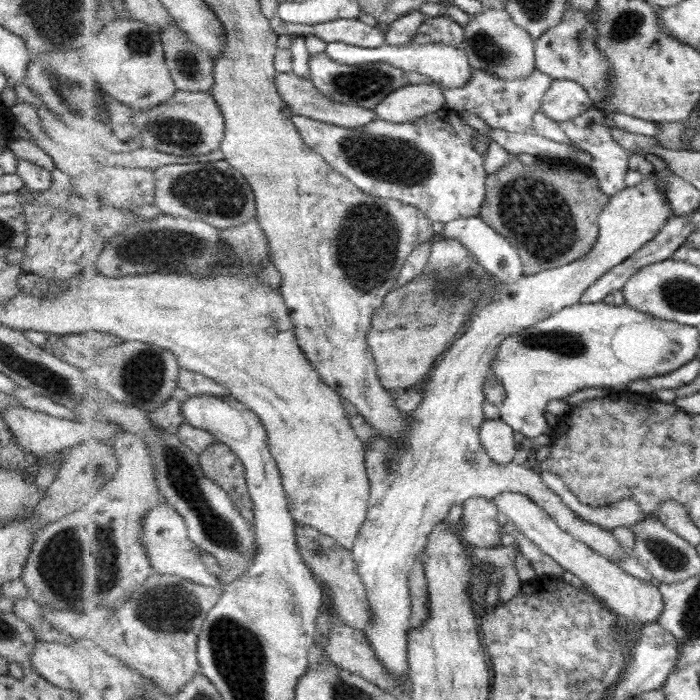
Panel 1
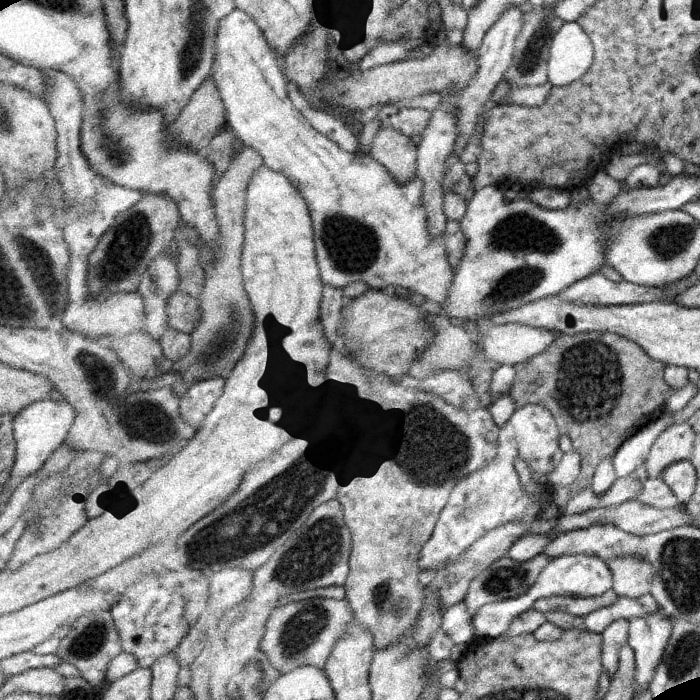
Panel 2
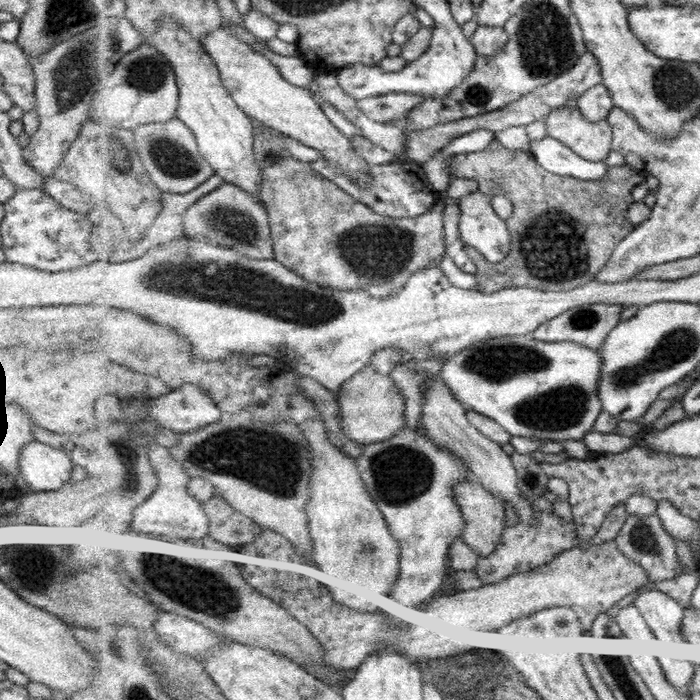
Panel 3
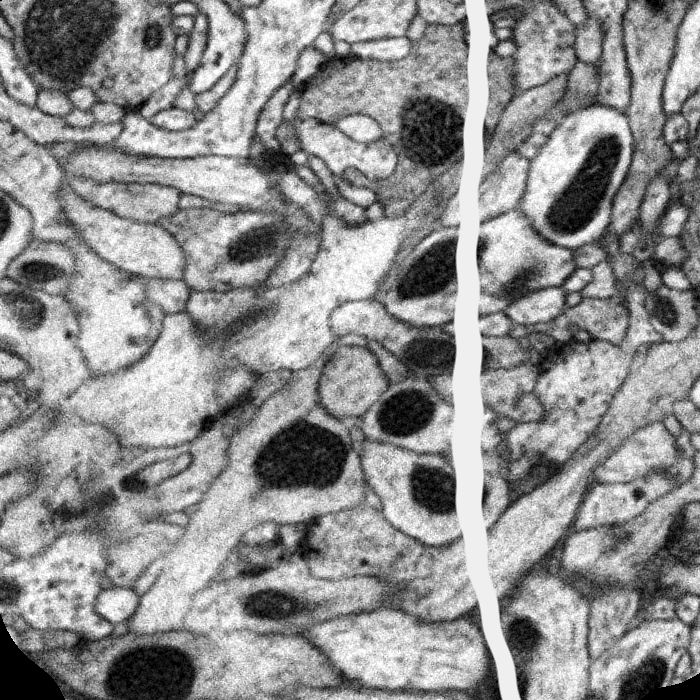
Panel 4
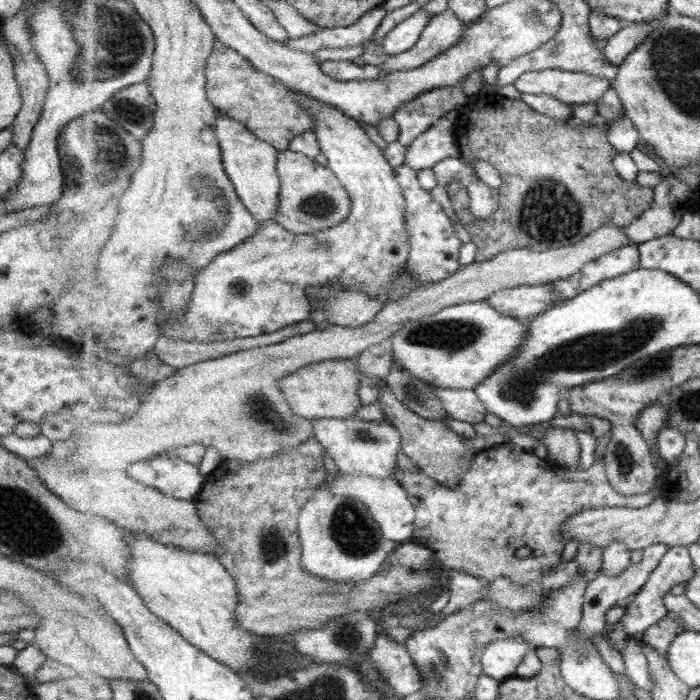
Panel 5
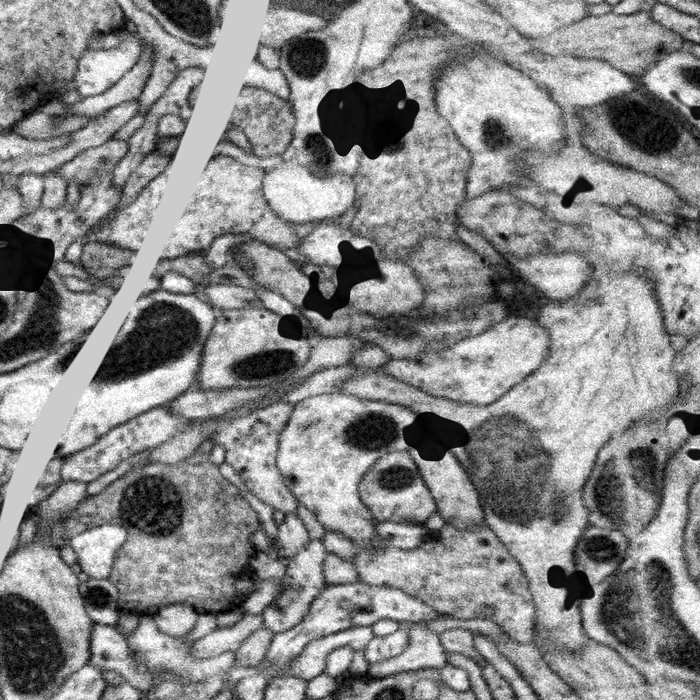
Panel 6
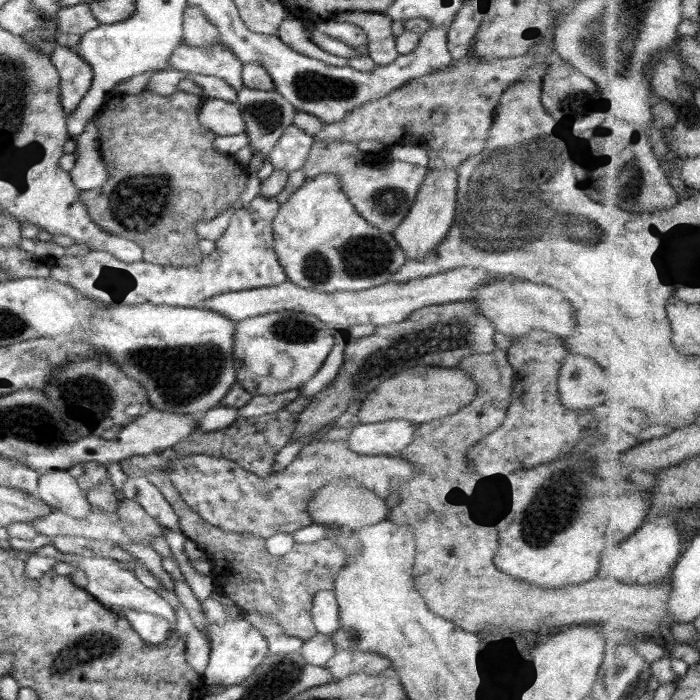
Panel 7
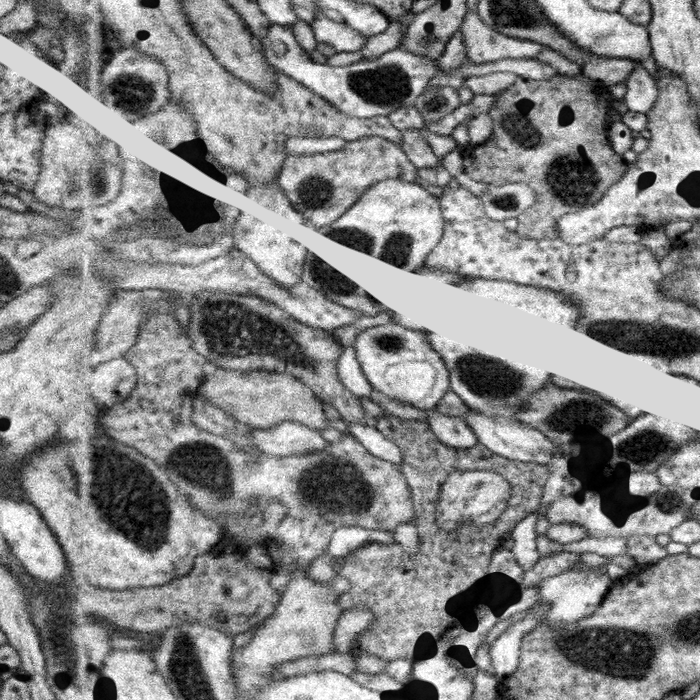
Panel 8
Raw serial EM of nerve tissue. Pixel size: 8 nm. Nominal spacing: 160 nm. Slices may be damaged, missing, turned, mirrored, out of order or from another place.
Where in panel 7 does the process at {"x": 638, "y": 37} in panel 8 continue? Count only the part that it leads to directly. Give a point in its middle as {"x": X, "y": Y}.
{"x": 142, "y": 43}

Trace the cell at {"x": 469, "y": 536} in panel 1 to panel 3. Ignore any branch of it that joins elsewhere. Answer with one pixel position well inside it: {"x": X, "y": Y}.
{"x": 485, "y": 514}

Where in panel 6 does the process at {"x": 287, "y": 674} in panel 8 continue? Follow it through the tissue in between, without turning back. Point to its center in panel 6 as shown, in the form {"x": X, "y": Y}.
{"x": 273, "y": 27}

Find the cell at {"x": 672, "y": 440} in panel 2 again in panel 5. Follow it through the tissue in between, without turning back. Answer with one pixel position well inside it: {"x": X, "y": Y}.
{"x": 570, "y": 87}

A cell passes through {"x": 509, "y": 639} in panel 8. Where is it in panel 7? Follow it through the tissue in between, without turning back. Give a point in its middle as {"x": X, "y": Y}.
{"x": 109, "y": 582}

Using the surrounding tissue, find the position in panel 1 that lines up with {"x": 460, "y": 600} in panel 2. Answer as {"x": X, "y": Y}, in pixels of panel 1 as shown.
{"x": 320, "y": 83}

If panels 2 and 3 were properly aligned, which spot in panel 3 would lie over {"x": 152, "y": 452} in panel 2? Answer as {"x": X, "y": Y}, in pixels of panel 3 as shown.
{"x": 134, "y": 391}

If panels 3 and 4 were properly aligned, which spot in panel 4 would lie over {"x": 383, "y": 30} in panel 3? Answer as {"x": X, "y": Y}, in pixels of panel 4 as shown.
{"x": 163, "y": 46}

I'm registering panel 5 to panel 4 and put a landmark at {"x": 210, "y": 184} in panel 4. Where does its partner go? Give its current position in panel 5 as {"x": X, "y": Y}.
{"x": 332, "y": 139}

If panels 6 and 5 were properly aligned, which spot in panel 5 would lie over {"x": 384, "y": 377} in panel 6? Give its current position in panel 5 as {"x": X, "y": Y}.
{"x": 307, "y": 304}

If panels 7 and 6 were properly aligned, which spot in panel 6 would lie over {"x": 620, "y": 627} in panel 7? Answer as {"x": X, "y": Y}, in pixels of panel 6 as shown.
{"x": 563, "y": 25}

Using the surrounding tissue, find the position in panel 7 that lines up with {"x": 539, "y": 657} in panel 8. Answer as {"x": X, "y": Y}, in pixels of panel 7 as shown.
{"x": 156, "y": 650}

